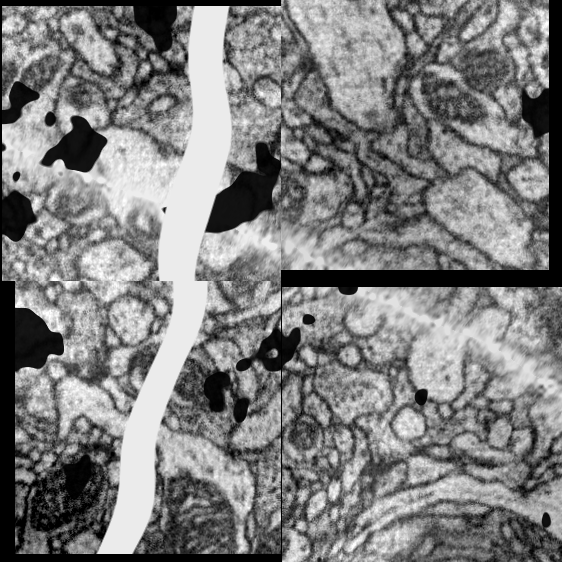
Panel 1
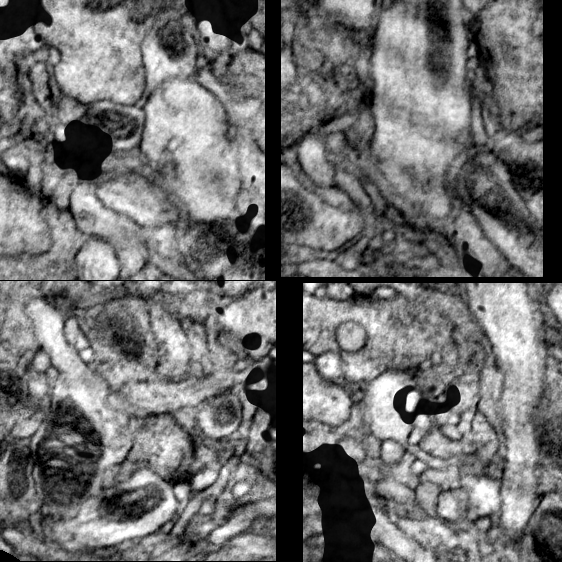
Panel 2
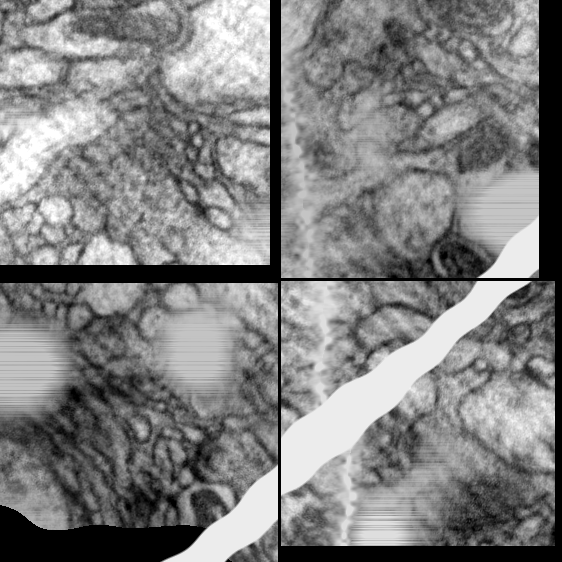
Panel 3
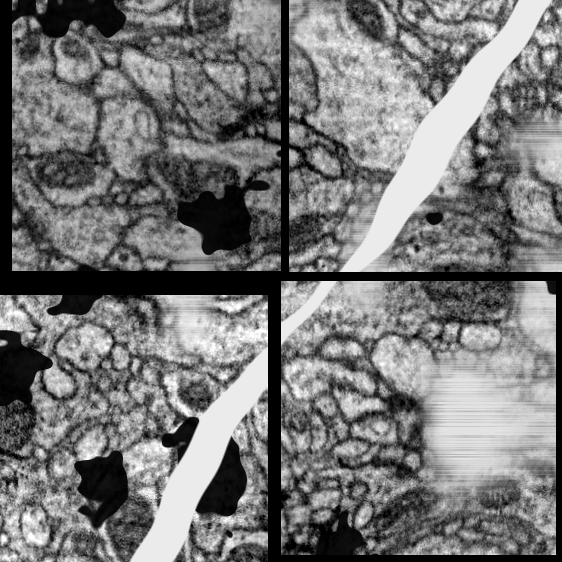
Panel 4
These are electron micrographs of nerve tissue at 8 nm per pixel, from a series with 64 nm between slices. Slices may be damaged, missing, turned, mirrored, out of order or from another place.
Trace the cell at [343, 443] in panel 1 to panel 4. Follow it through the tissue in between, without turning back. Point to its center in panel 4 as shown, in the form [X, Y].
[327, 407]

